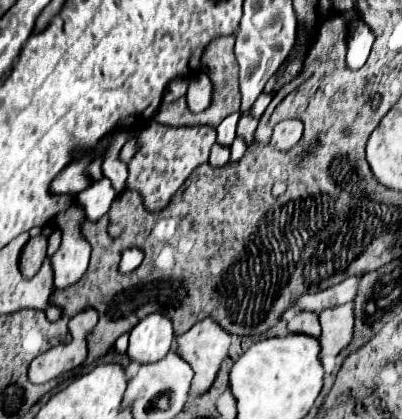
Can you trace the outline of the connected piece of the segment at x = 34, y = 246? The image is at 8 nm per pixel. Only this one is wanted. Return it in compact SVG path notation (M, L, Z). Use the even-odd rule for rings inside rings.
M37 235L29 239L29 243L23 247L21 257L19 257L19 269L23 277L31 279L33 275L37 275L37 271L41 269L45 261L45 251L47 251L47 237Z

